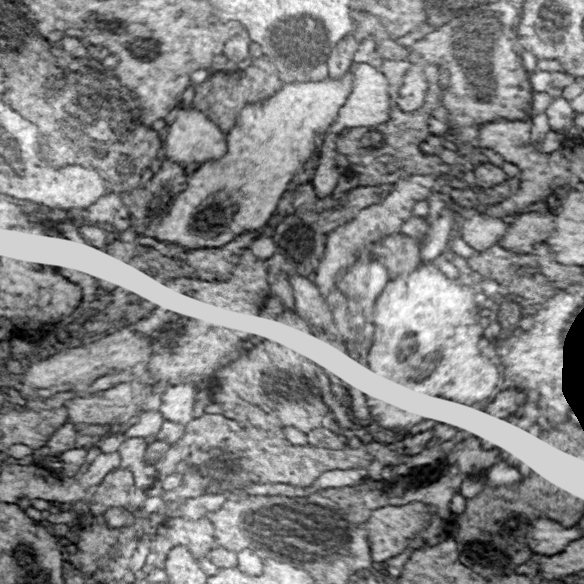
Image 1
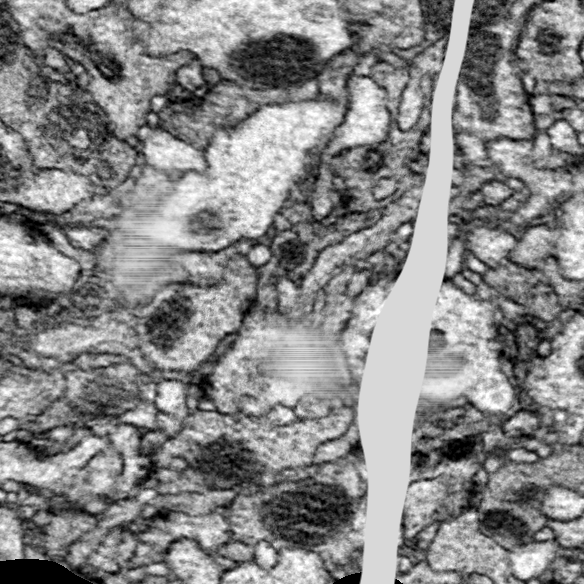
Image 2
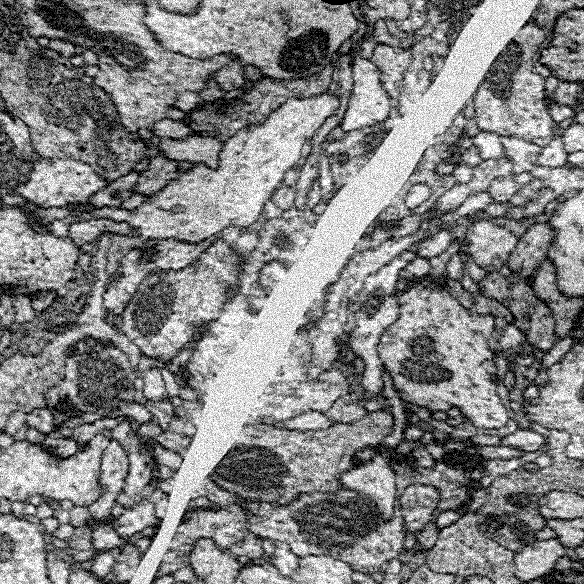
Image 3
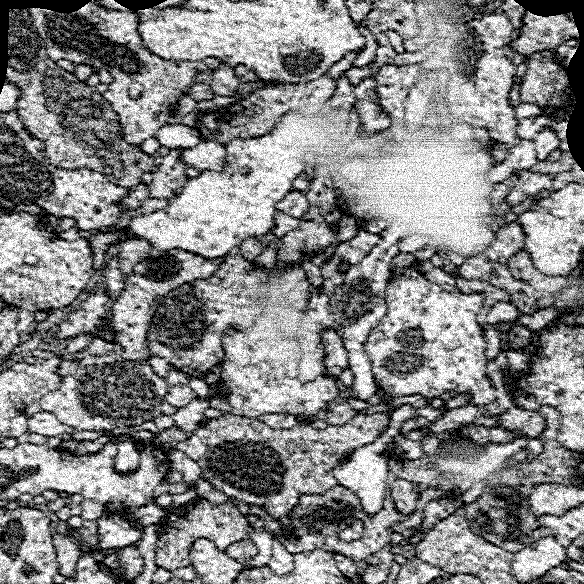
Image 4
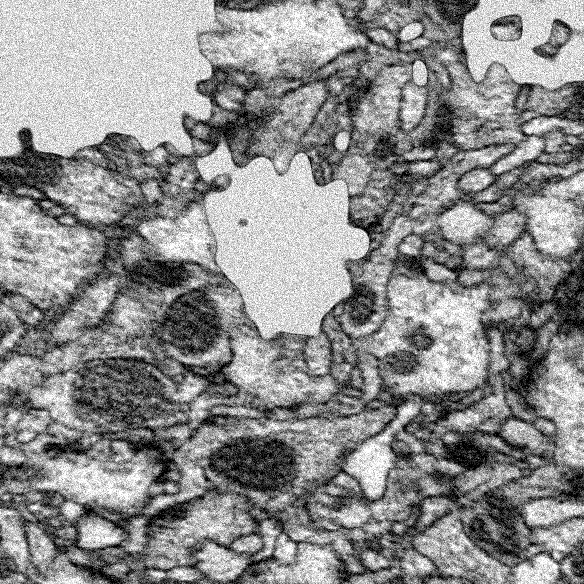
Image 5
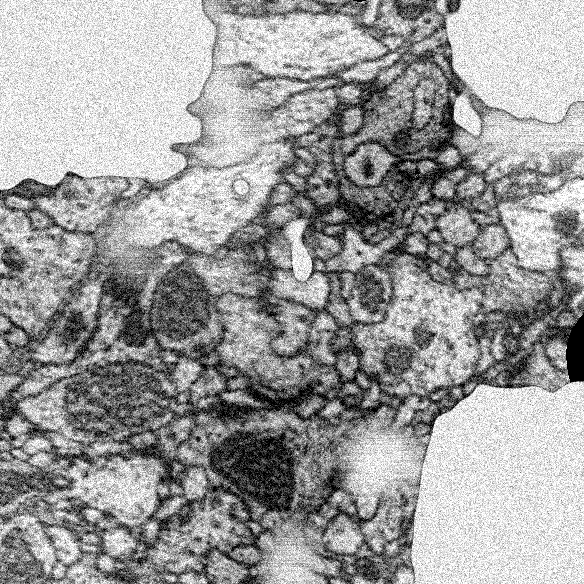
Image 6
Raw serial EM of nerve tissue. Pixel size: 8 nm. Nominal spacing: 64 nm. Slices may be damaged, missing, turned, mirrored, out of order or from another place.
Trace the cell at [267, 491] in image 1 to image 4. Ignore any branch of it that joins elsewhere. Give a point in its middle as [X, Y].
[365, 473]

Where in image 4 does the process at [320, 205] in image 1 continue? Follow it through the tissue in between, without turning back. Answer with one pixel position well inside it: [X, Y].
[294, 205]

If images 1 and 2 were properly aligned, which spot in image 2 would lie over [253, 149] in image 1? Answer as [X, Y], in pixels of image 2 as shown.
[238, 166]

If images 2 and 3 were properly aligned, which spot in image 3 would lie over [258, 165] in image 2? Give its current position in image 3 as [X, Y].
[265, 157]

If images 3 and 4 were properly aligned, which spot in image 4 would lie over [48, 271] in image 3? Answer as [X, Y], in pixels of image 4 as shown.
[56, 281]

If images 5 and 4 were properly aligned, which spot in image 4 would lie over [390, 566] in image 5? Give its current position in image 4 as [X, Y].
[391, 578]

